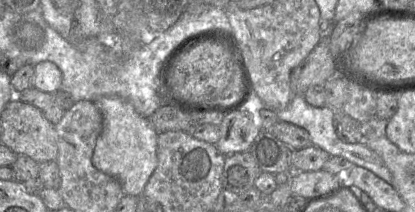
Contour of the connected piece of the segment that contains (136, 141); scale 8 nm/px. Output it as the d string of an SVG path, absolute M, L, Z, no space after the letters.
M103 96L96 100L103 117L102 131L96 141L92 164L101 172L117 179L125 196L141 196L158 164L158 133L149 118L140 115L133 105L118 96Z

